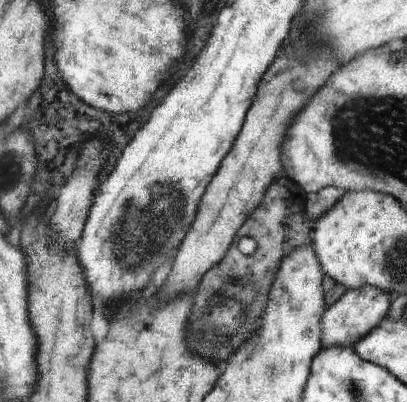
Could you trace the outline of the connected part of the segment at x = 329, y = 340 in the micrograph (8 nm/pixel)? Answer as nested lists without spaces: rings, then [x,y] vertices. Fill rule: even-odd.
[[[364,287],[358,290],[350,290],[344,292],[334,304],[328,306],[328,311],[323,313],[322,330],[323,330],[323,347],[332,348],[340,346],[340,348],[353,348],[363,338],[370,335],[376,326],[382,322],[386,312],[388,312],[388,292],[380,292],[380,288]]]

